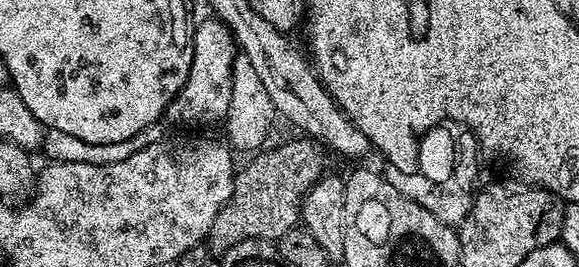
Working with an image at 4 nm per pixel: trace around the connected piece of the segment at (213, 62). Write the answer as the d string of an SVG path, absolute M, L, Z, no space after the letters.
M209 16L206 22L196 23L195 29L191 34L191 49L193 59L191 68L187 72L187 80L183 88L171 100L171 104L165 110L164 121L171 124L174 122L177 126L213 126L224 123L227 112L231 108L231 68L235 56L239 53L239 47L233 33L220 18Z

